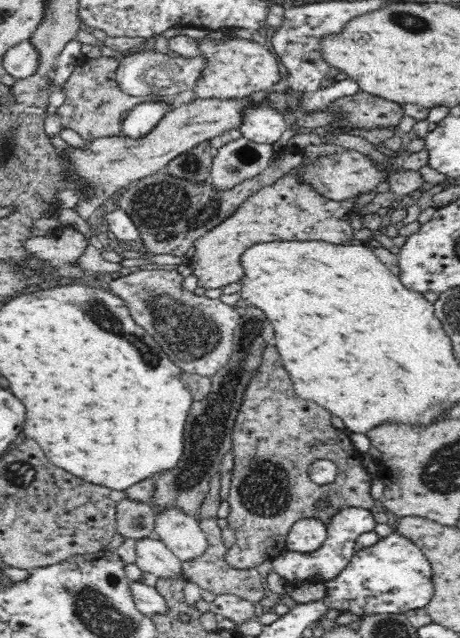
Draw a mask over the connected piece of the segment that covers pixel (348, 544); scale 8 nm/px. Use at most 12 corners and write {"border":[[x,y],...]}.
{"border":[[343,507],[309,553],[272,561],[290,586],[325,583],[347,567],[356,539],[373,531],[373,510]]}

